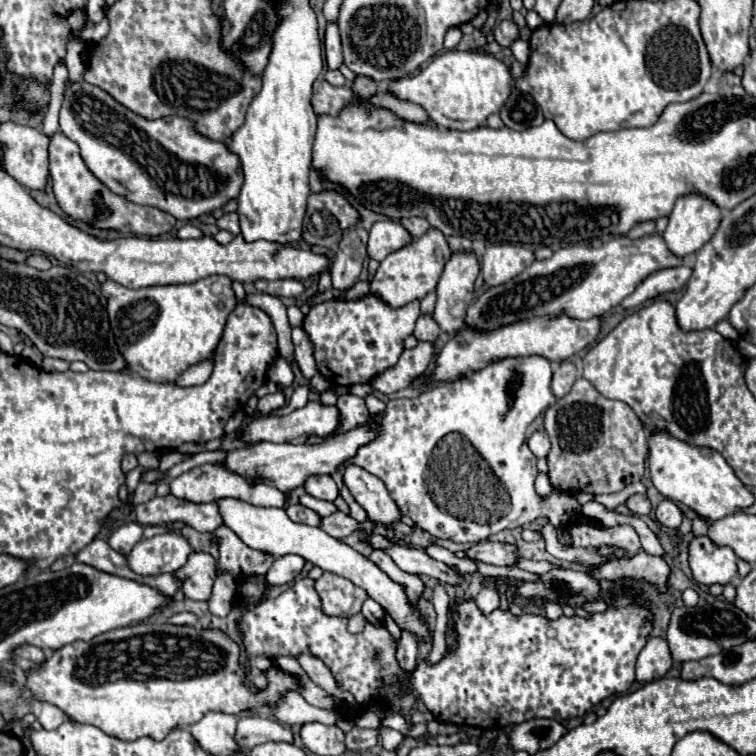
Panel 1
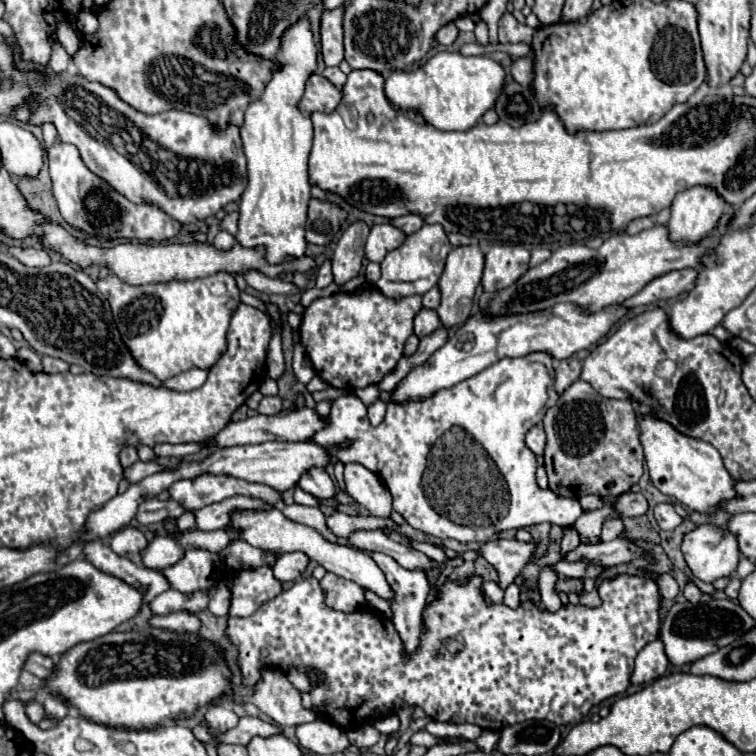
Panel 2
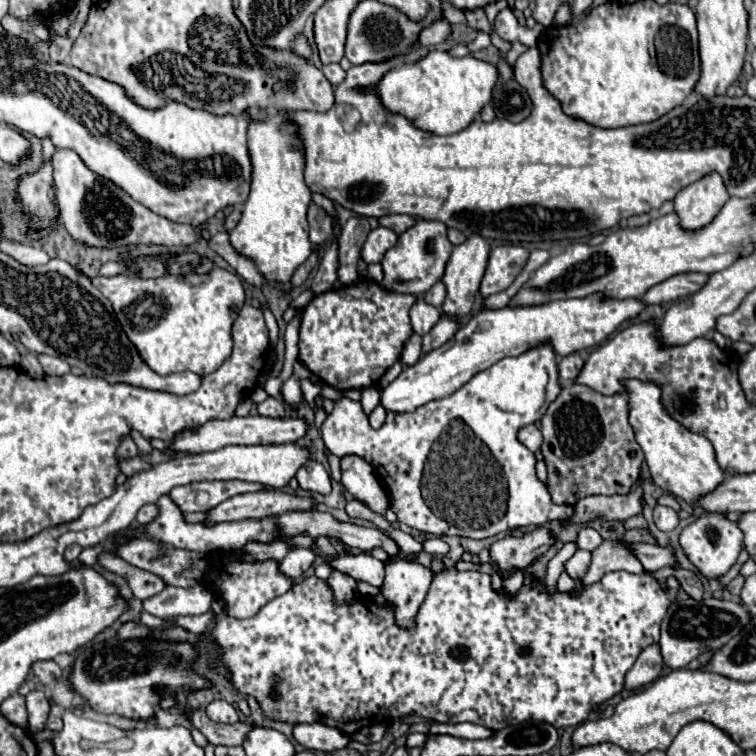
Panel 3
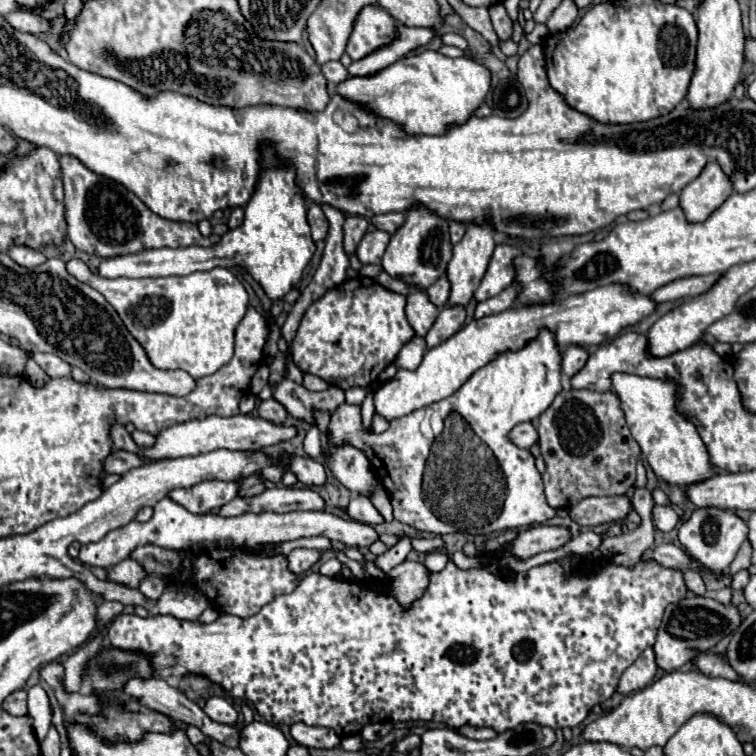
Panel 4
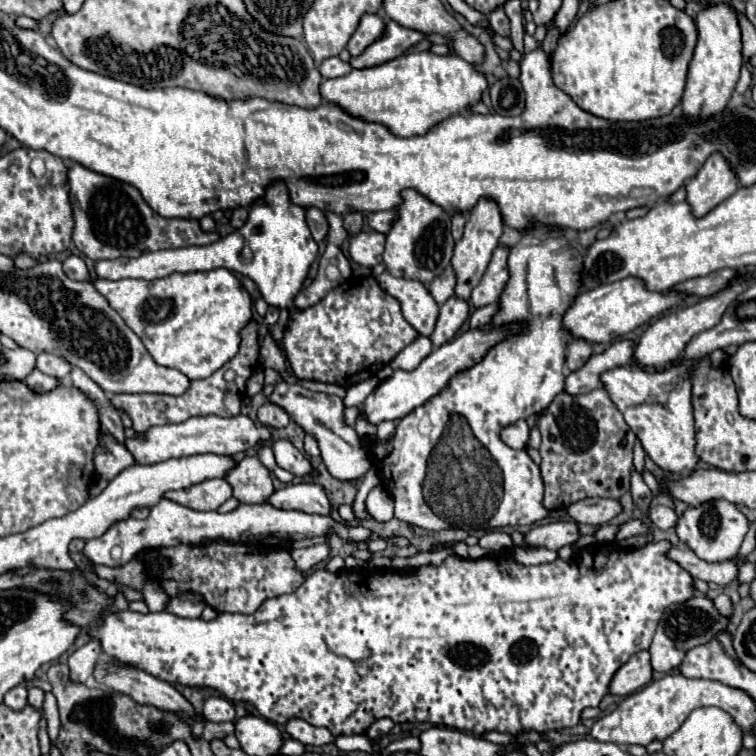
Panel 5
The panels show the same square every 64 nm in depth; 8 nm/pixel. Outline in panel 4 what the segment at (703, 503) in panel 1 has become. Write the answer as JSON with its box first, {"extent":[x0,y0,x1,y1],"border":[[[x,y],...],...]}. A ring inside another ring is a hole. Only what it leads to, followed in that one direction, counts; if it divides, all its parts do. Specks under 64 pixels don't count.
{"extent":[610,372,714,486],"border":[[[616,372],[610,376],[612,390],[620,400],[620,406],[626,414],[626,424],[634,440],[642,448],[642,456],[648,460],[656,476],[664,482],[684,486],[696,480],[706,480],[714,474],[708,460],[704,442],[700,440],[696,426],[676,410],[678,402],[678,384],[672,378],[648,378],[636,374]]]}

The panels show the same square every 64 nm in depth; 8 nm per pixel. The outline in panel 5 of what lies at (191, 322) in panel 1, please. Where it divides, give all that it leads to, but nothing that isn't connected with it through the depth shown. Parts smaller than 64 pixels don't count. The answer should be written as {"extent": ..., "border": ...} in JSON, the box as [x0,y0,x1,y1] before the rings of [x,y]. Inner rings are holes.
{"extent":[62,256,254,380],"border":[[[78,256],[66,258],[66,260],[62,262],[62,270],[64,270],[64,274],[66,274],[68,278],[72,278],[72,280],[86,280],[86,282],[90,280],[84,260],[78,258]],[[226,268],[186,274],[174,272],[156,280],[96,280],[94,286],[106,296],[158,364],[176,368],[190,380],[208,378],[232,360],[240,348],[240,330],[254,316],[250,294]]]}

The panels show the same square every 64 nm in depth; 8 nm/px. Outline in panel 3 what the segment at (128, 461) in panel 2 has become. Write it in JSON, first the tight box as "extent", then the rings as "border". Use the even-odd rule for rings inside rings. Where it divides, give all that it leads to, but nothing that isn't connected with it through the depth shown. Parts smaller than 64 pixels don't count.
{"extent":[116,436,138,458],"border":[[[122,436],[120,446],[118,446],[118,450],[116,450],[116,456],[118,456],[118,458],[134,458],[136,454],[138,454],[138,448],[136,448],[134,440],[132,440],[130,436]]]}

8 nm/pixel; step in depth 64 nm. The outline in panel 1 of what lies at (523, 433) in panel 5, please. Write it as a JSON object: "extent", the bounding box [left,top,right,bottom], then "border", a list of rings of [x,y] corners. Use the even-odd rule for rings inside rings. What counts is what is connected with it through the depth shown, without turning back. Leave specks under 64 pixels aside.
{"extent":[528,430,550,458],"border":[[[536,430],[536,432],[530,436],[528,446],[530,446],[530,450],[534,452],[536,458],[546,458],[546,456],[548,456],[548,448],[550,448],[548,434],[546,434],[544,430]]]}

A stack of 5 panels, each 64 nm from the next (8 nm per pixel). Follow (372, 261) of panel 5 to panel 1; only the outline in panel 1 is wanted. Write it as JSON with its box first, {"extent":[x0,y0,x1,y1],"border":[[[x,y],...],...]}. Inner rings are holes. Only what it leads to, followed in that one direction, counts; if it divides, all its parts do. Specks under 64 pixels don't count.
{"extent":[368,220,412,262],"border":[[[382,220],[376,222],[370,230],[370,240],[368,240],[368,256],[382,262],[388,254],[400,250],[404,244],[408,244],[412,236],[404,232],[404,226],[394,222],[394,220]]]}

